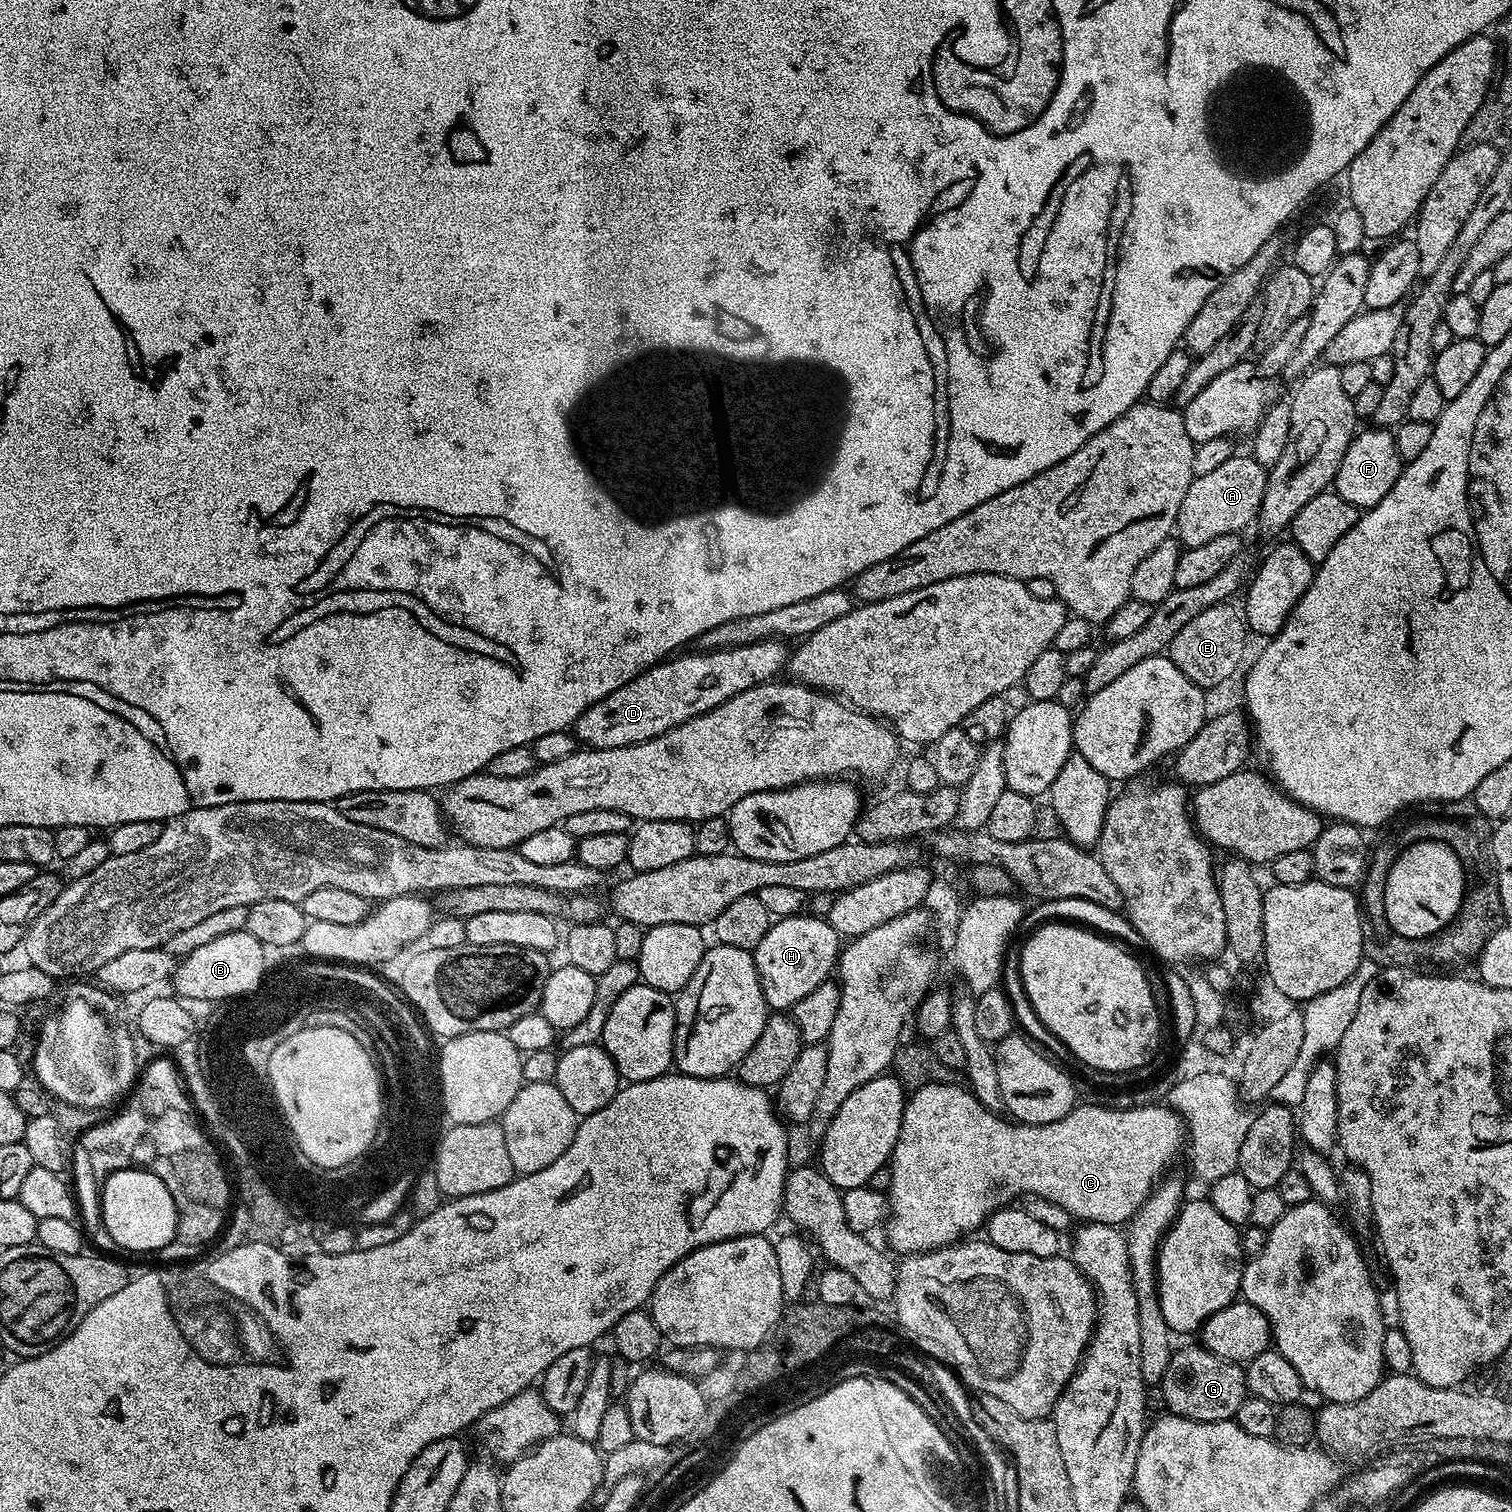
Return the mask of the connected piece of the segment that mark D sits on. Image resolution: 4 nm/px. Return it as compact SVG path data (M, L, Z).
M777 638L697 653L697 656L677 655L657 662L626 686L594 702L594 706L576 720L574 735L577 741L588 748L625 748L658 738L687 720L720 708L722 702L754 686L775 681L779 677L776 675L785 671L790 648L784 640Z

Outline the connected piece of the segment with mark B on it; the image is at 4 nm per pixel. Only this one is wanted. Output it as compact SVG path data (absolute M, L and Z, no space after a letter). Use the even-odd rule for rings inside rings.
M248 931L235 932L234 934L222 934L222 938L214 938L214 942L206 942L206 946L198 946L194 954L183 957L177 963L174 973L174 989L177 997L185 1001L192 1000L228 1000L231 996L240 996L243 992L252 992L264 980L264 952L265 945L254 938L254 934Z

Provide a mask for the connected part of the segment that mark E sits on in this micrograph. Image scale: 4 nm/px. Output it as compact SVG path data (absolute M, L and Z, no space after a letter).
M1225 602L1202 610L1198 618L1186 622L1186 626L1174 634L1168 647L1166 655L1172 659L1174 666L1178 666L1178 670L1182 670L1190 682L1205 690L1226 683L1244 660L1244 643L1250 637L1250 632L1241 609L1234 605L1235 603Z

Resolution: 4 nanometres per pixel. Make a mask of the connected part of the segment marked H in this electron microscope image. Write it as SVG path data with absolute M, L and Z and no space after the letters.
M801 914L786 916L773 922L766 930L766 938L762 938L762 942L758 942L758 946L754 949L756 973L760 975L762 994L766 998L769 1009L790 1010L798 1002L802 1002L802 998L806 998L806 994L810 994L810 990L814 990L816 984L833 975L841 951L842 938L834 930L834 926L828 924L827 919L811 914Z

